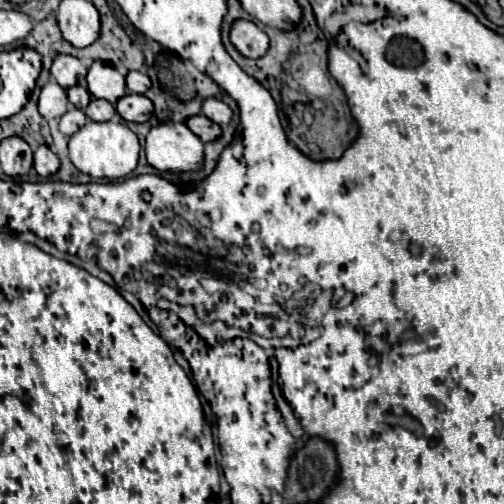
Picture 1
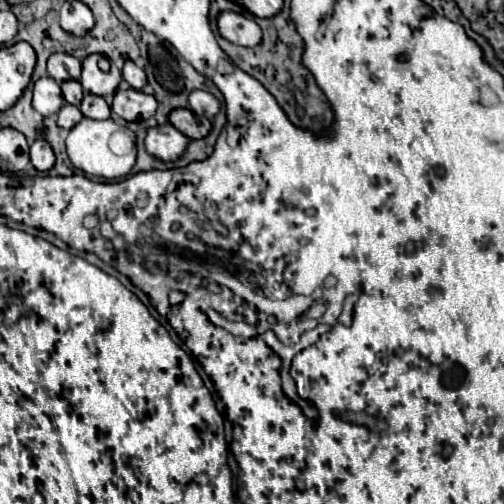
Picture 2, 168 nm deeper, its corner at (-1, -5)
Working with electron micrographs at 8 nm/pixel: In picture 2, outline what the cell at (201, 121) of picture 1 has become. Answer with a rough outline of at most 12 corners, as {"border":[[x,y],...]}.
{"border":[[174,109],[168,121],[188,139],[210,133],[210,121],[190,109]]}

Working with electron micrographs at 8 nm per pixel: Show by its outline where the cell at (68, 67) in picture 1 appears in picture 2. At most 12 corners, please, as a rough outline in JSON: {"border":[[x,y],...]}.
{"border":[[68,53],[48,59],[48,75],[58,83],[78,81],[82,63]]}

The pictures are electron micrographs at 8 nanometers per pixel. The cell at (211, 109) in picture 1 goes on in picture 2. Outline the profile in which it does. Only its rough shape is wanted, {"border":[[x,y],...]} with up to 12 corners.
{"border":[[202,89],[188,95],[196,115],[212,119],[220,111],[218,99]]}

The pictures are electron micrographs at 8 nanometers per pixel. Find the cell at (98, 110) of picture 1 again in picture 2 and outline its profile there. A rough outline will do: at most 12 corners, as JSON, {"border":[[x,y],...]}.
{"border":[[84,95],[80,111],[90,119],[110,117],[108,101]]}

